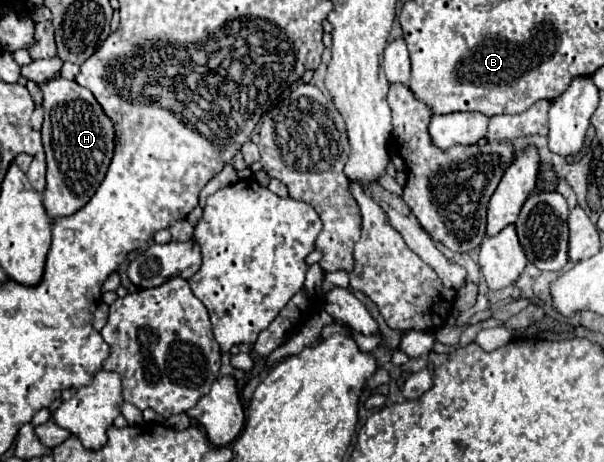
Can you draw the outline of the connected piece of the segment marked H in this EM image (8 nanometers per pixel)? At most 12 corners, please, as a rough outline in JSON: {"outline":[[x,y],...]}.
{"outline":[[56,76],[42,88],[44,208],[70,216],[114,156],[94,94]]}

